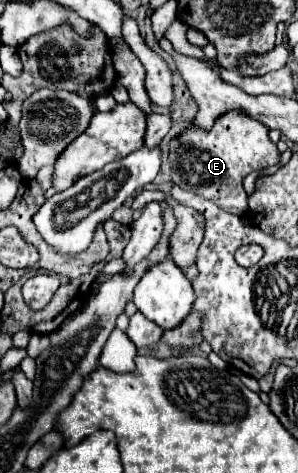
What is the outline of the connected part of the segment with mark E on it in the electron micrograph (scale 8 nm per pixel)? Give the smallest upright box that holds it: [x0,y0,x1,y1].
[166,110,278,216]

